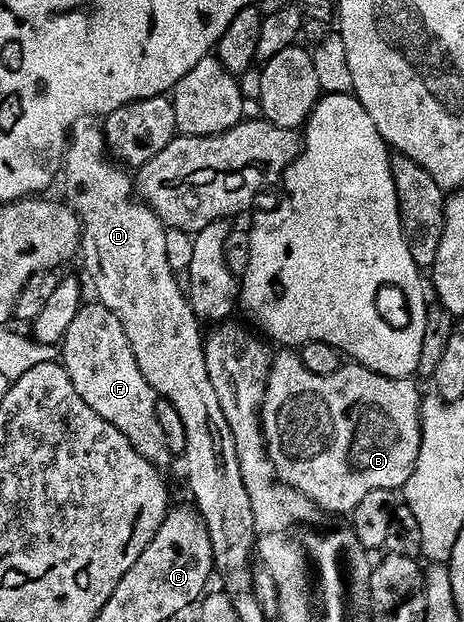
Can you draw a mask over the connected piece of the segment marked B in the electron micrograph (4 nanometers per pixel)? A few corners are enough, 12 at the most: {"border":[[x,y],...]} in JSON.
{"border":[[273,356],[262,432],[279,481],[330,517],[406,488],[413,378]]}

